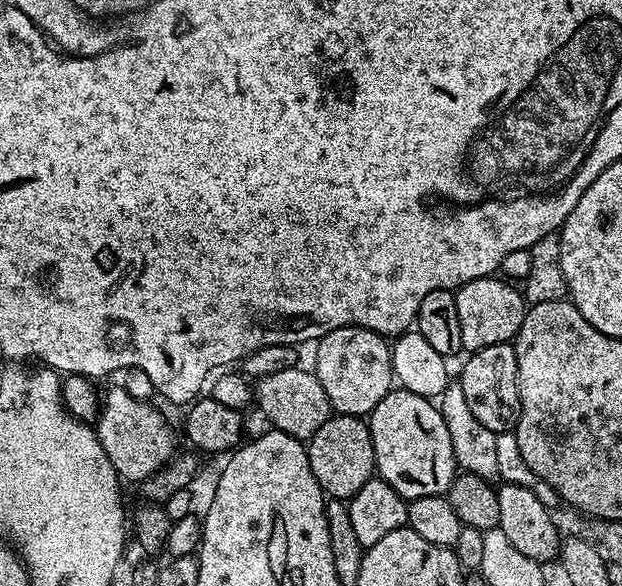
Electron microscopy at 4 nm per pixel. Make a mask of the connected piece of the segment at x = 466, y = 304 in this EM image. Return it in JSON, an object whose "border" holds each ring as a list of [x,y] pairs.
{"border":[[[498,277],[476,279],[456,288],[457,308],[459,309],[459,337],[462,348],[472,353],[487,349],[487,345],[499,345],[516,340],[519,325],[527,310],[524,294]]]}

